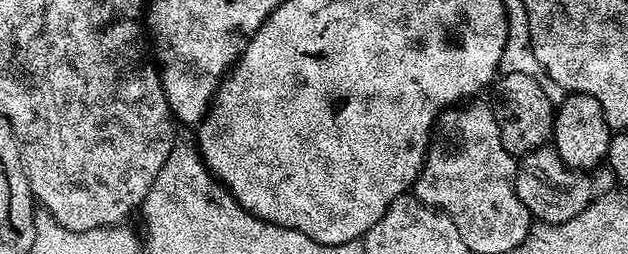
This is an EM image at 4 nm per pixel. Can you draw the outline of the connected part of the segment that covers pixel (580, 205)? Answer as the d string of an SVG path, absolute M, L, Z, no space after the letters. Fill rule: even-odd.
M547 144L519 158L515 191L533 220L543 225L561 225L580 214L594 200L596 191L589 177L587 172L573 170L562 163L556 148Z

